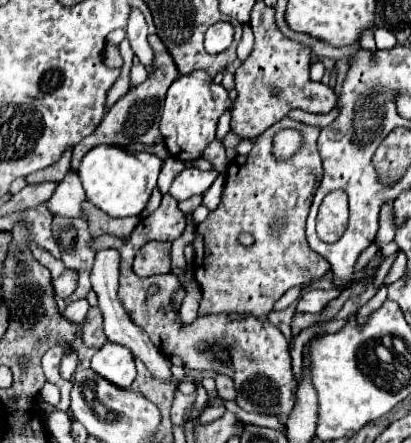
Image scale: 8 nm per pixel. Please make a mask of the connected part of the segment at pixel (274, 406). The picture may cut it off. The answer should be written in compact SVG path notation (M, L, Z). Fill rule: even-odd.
M171 194L163 196L161 206L139 222L139 226L133 230L129 242L121 242L119 238L113 238L109 234L103 234L99 238L89 240L89 248L93 252L115 248L121 254L119 264L119 300L123 302L127 314L139 326L143 332L149 334L151 342L161 348L161 352L167 356L179 356L183 360L183 366L187 370L215 370L219 374L227 374L235 382L237 390L237 404L247 412L259 412L259 414L273 414L287 418L291 414L291 406L295 406L295 386L299 384L299 378L291 370L291 354L289 354L289 342L285 336L275 328L273 324L265 322L265 318L257 316L241 316L241 314L215 314L215 316L199 316L191 326L183 326L179 320L179 314L169 308L169 296L177 290L179 280L169 272L161 276L149 276L141 278L133 272L133 258L135 250L139 250L145 242L151 240L172 242L179 238L185 230L185 214L179 210L177 200ZM151 284L159 286L159 292L155 296L147 296L147 288ZM217 354L227 354L227 362L219 360Z

